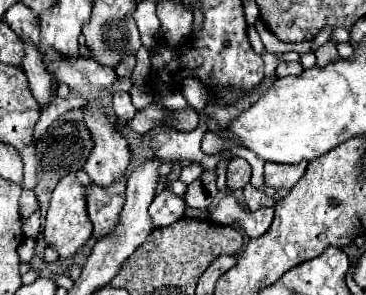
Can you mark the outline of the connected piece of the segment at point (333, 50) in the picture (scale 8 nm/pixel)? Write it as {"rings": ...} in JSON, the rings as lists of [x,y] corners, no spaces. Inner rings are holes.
{"rings":[[[333,41],[321,45],[321,47],[315,51],[315,55],[317,55],[317,65],[319,65],[319,67],[325,67],[325,63],[331,63],[331,61],[335,61],[335,59],[339,57],[337,47],[335,47]]]}

